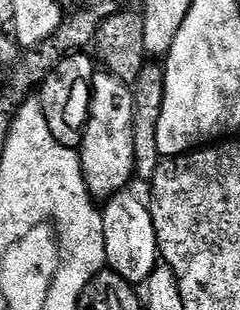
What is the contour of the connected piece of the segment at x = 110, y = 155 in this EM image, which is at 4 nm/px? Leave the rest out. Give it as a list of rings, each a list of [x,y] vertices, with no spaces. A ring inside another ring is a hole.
[[[106,71],[96,72],[91,81],[91,114],[78,155],[83,164],[87,190],[92,198],[110,199],[116,193],[124,192],[130,186],[127,184],[136,176],[134,119],[137,97],[131,94],[131,89],[128,82]]]

